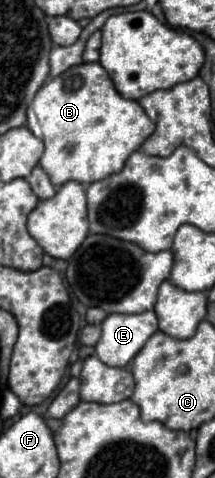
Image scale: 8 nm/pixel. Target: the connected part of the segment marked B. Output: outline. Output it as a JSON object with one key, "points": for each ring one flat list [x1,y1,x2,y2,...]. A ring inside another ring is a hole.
{"points":[[79,64,57,78,51,78,39,88,33,102,27,108,27,126,29,130,45,142,45,152,41,156,41,166,55,186,61,186,69,180,91,184,99,182,115,172,119,172,127,158,143,146,143,142,153,134,155,124,149,120,145,110,135,100,125,100,113,86,109,74,101,64]]}

